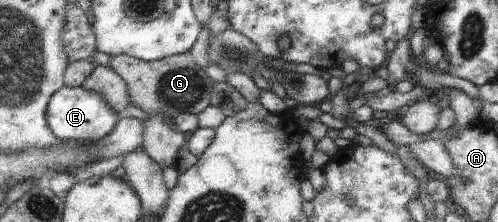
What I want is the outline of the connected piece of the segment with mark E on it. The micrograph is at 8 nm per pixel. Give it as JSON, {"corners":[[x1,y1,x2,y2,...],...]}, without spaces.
{"corners":[[63,87,57,91,48,106,48,125,62,141,71,139,95,142,111,134,120,122,119,116,101,94,83,87]]}

